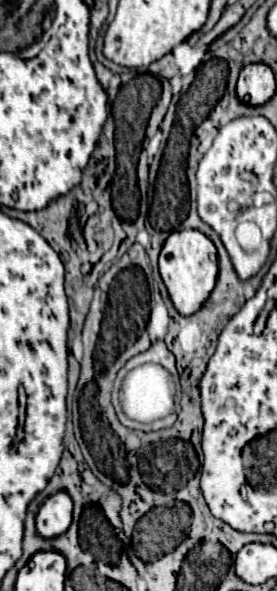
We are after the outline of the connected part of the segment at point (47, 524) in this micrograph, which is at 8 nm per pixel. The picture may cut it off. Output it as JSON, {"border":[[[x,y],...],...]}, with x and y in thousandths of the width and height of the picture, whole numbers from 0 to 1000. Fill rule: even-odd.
{"border":[[[224,827],[181,838],[130,868],[130,895],[152,909],[202,909],[253,892],[260,882],[260,848]]]}

